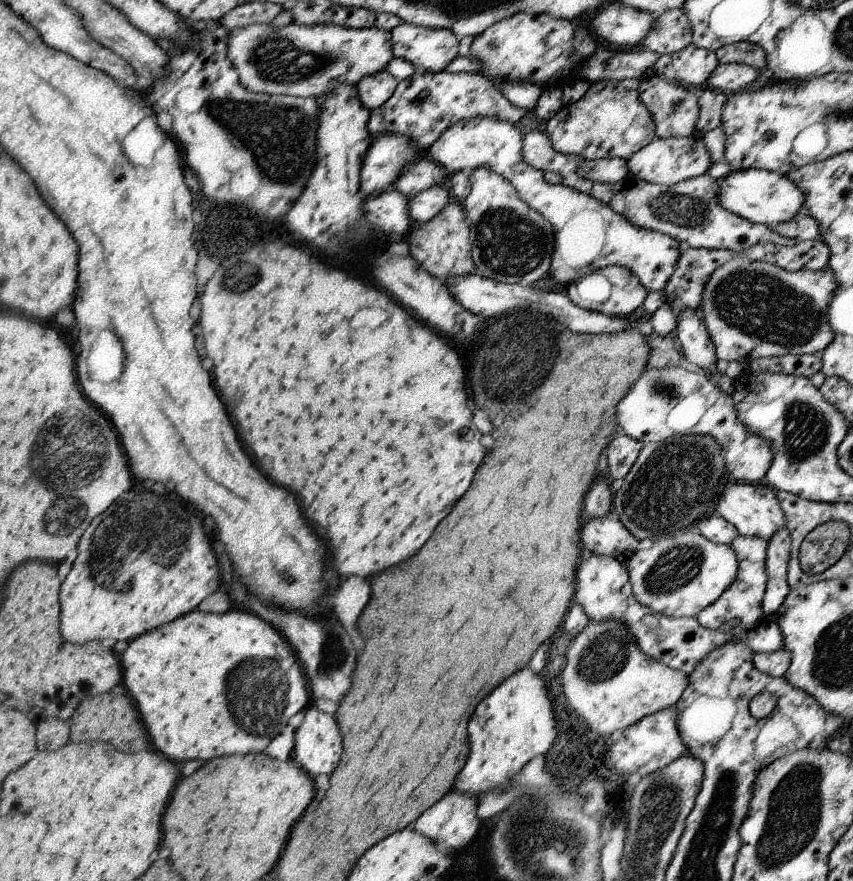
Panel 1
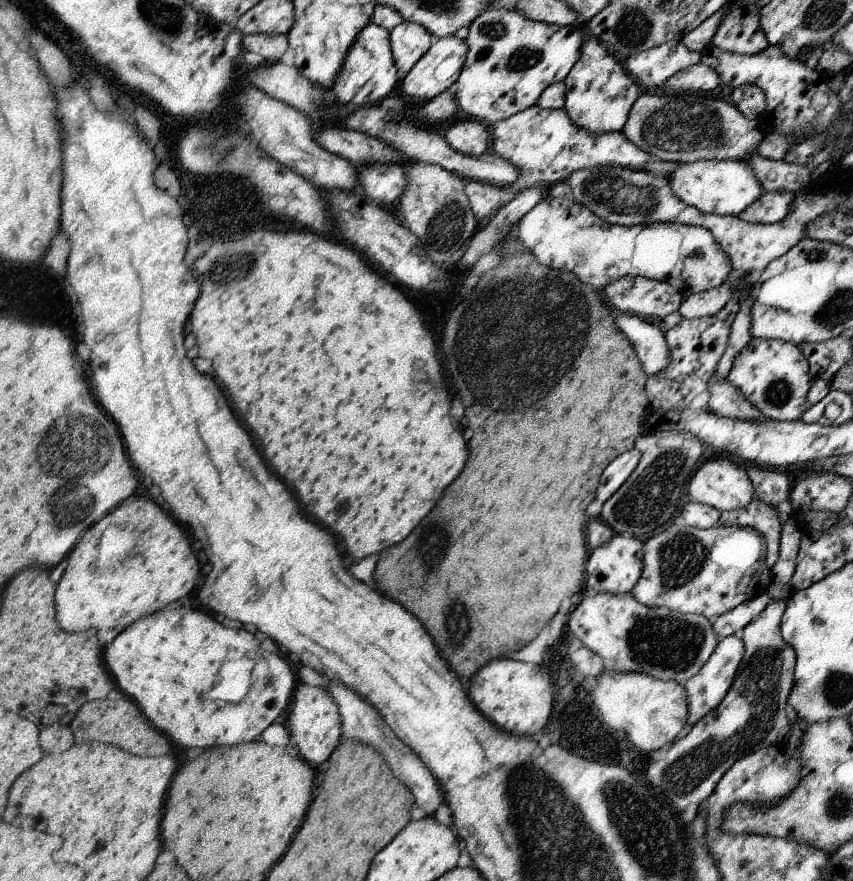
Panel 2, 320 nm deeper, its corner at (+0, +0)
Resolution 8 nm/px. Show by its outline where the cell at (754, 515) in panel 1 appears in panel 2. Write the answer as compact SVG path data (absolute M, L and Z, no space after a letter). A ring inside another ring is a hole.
M724 456L710 457L702 463L697 473L689 480L687 486L690 501L704 503L722 511L745 509L756 496L753 483L745 470L745 466Z

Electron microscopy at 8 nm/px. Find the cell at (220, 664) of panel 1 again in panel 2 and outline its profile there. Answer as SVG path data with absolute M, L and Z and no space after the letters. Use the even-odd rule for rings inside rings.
M182 608L160 609L156 613L140 618L138 622L133 622L134 626L127 626L109 645L106 645L106 664L110 672L117 678L118 688L124 692L124 696L130 698L139 709L145 714L145 717L158 729L164 732L165 736L170 736L172 742L184 746L184 748L210 748L210 746L220 746L220 744L240 744L240 742L250 742L262 734L262 730L271 722L280 716L280 712L288 709L292 700L296 684L299 682L298 677L294 676L292 668L288 662L280 660L274 652L262 650L260 642L246 630L242 628L226 628L220 622L216 622L212 616L200 612L200 610L182 610Z

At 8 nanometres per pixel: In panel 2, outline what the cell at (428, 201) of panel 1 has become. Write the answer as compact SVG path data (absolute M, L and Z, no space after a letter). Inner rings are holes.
M368 163L358 165L358 180L368 198L388 204L402 196L407 183L405 171L398 163Z

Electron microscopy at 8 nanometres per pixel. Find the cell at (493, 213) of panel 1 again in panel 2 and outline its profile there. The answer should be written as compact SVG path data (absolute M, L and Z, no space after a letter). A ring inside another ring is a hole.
M452 120L443 129L443 135L454 150L476 156L488 150L488 132L480 121Z

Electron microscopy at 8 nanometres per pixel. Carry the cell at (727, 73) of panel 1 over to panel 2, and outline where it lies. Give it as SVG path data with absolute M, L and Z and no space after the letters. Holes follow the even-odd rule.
M698 63L689 69L673 74L662 86L668 90L692 90L705 94L708 90L714 90L721 83L721 76L706 63Z

